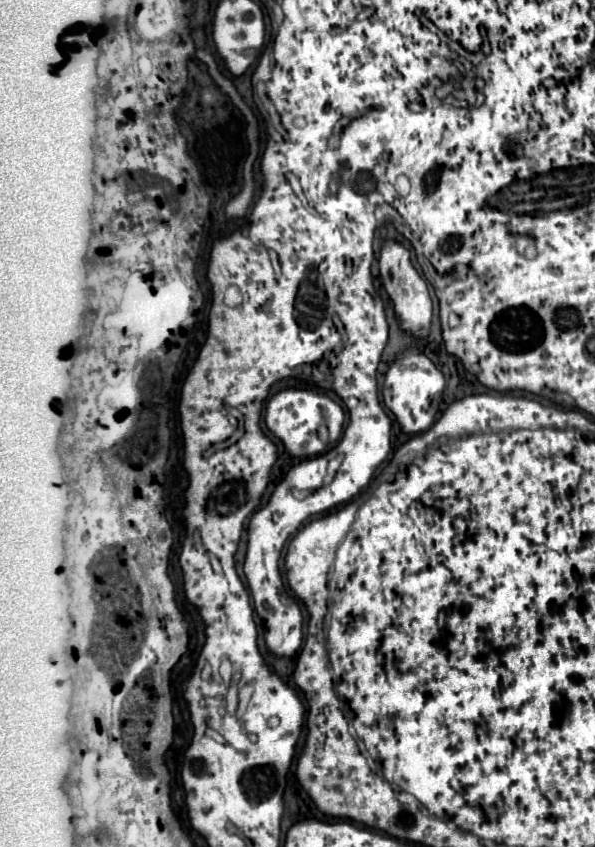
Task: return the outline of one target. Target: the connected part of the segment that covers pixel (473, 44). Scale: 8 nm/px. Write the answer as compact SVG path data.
M469 25L462 31L461 38L459 40L462 47L471 53L475 53L481 49L483 39L479 32L473 32L473 25Z

